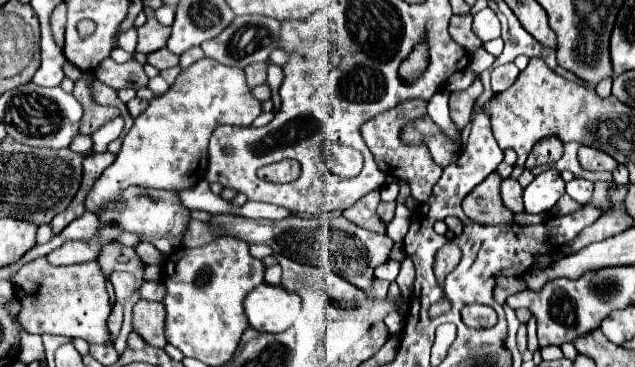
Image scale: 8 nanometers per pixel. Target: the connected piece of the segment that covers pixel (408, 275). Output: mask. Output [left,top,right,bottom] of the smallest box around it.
[397,257,415,297]

